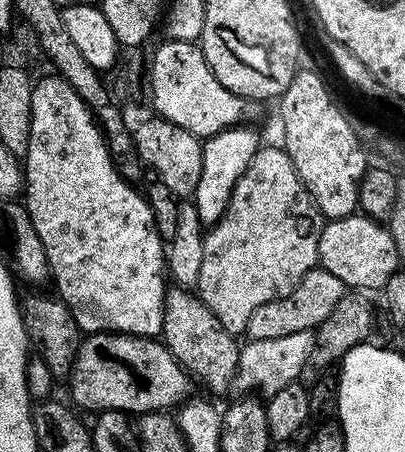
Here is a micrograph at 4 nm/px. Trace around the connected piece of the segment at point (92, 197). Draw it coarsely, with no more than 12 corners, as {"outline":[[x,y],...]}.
{"outline":[[63,76],[24,203],[83,333],[161,337],[154,212]]}

